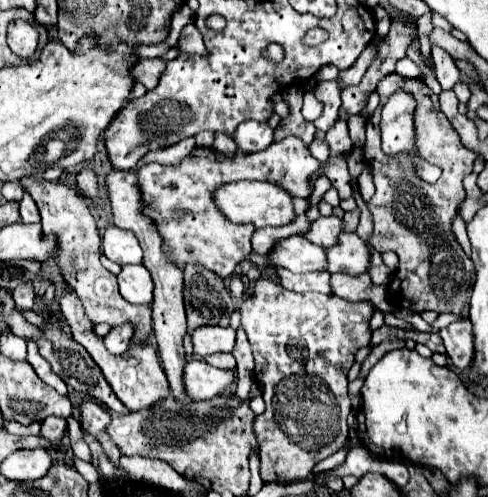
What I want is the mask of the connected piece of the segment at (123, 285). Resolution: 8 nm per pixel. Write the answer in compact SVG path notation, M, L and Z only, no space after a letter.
M125 265L119 279L119 291L129 303L151 303L153 301L153 283L149 271L143 265Z

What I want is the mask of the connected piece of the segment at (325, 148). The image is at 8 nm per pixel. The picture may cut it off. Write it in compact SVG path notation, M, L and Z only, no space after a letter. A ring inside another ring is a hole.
M315 139L315 141L309 145L309 151L313 151L313 157L315 157L317 161L321 161L321 163L329 157L329 145L327 145L327 141L321 141L321 139Z

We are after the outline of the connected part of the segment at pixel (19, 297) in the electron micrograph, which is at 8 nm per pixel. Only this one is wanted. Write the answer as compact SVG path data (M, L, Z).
M27 281L27 283L19 285L17 289L14 289L13 298L18 308L32 310L35 299L35 291L32 282Z

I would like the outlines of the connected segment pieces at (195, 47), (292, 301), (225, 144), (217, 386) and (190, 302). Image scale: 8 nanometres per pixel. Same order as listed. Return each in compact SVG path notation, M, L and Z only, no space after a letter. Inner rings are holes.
M193 23L183 27L183 31L179 35L179 41L177 41L177 47L179 47L181 53L205 53L205 45L203 45L201 33L197 31Z
M267 279L257 281L253 295L241 303L241 327L247 333L255 357L253 375L263 387L263 399L267 405L265 413L257 415L253 421L253 431L261 453L263 481L305 481L311 477L315 463L345 447L347 415L351 411L351 399L347 393L347 371L355 363L355 351L361 347L369 347L371 315L371 301L353 303L335 295L325 297L321 293L293 293L279 283ZM289 421L293 421L295 427L289 427Z
M217 133L217 135L215 135L213 149L217 149L219 153L223 153L223 155L229 157L229 159L233 159L233 157L237 155L237 145L235 145L235 141L233 141L229 135L225 135L225 133Z
M193 359L185 365L185 389L197 401L213 399L225 393L231 387L233 379L233 369L213 367L205 359Z
M185 265L185 309L189 331L201 325L229 325L233 313L231 291L225 281L203 265Z

